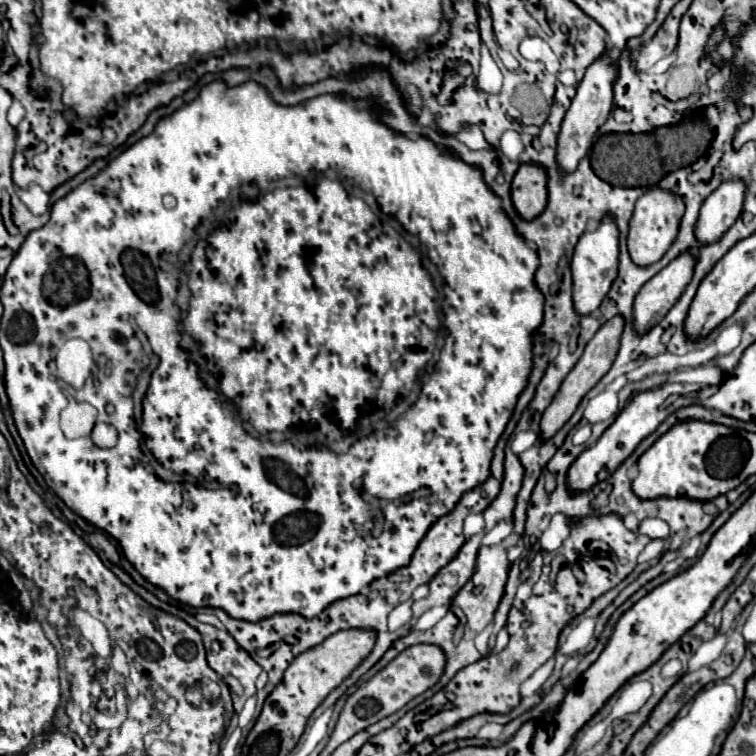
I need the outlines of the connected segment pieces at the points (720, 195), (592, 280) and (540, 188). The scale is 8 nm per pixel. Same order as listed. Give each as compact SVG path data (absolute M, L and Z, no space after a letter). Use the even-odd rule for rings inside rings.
M728 181L722 183L702 205L700 217L696 221L696 241L710 245L720 241L720 237L734 225L742 211L744 201L744 183Z
M606 217L596 227L596 231L590 231L590 233L586 231L574 249L574 257L572 257L574 311L578 315L592 315L594 311L598 311L616 275L618 275L618 229L616 229L616 223L610 217Z
M520 165L512 181L512 203L524 221L532 221L546 207L546 177L538 165Z

